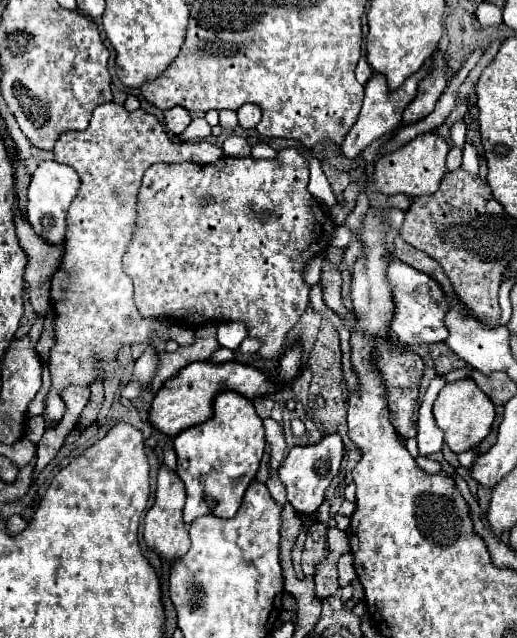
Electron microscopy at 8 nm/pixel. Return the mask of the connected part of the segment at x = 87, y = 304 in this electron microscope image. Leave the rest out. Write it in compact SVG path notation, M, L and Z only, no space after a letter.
M114 102L100 104L86 130L66 132L56 142L54 160L72 166L82 184L68 210L62 266L50 282L50 302L56 312L56 344L52 346L48 364L52 390L42 414L48 428L54 428L64 414L60 392L70 384L90 386L90 382L98 378L98 370L94 366L96 358L102 364L100 374L112 376L120 370L116 350L124 344L146 342L154 334L172 338L180 346L194 342L192 330L178 328L176 324L164 326L154 318L140 316L132 298L132 280L122 270L122 256L132 240L136 194L144 172L156 162L192 160L198 164L214 164L220 158L224 158L224 152L216 144L174 144L156 116L144 110L128 112L124 106Z

